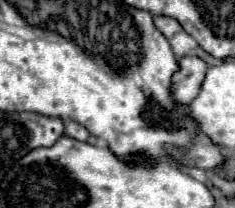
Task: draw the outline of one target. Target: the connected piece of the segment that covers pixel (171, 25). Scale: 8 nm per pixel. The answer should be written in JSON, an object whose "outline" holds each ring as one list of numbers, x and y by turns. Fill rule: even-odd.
{"outline":[[155,16,153,22,155,22,155,28,157,28,165,38,171,38,173,34,181,32,181,24,179,24,177,20,169,18,169,16]]}

